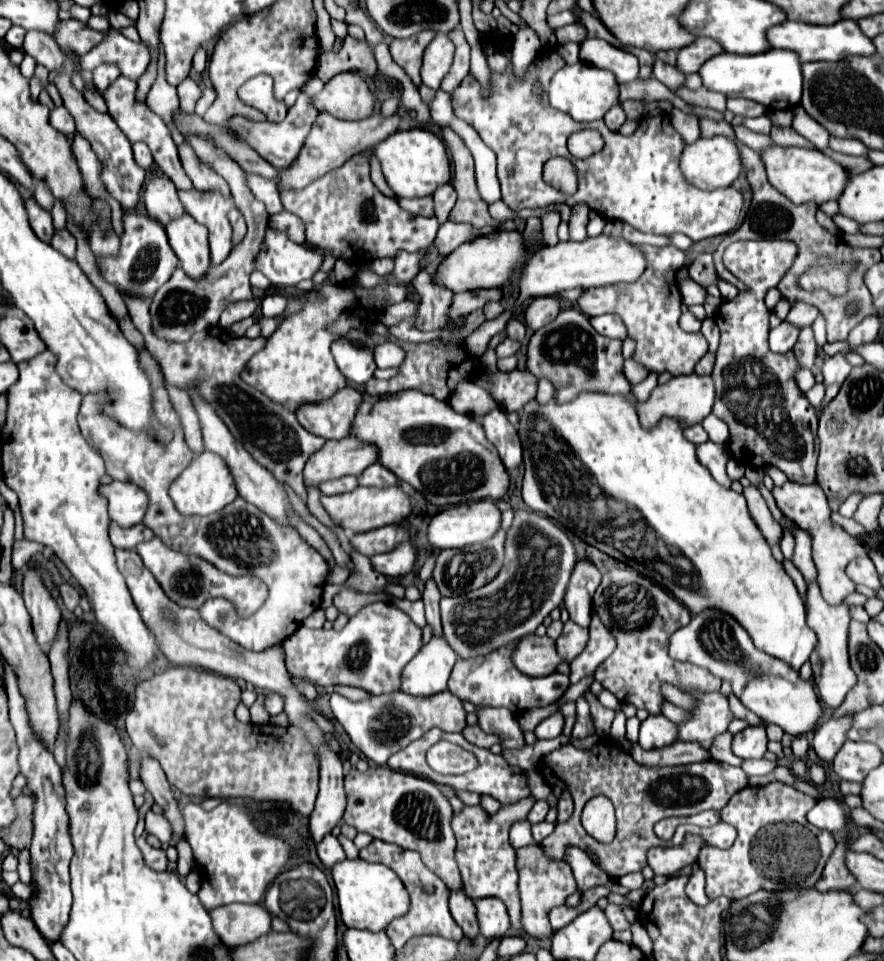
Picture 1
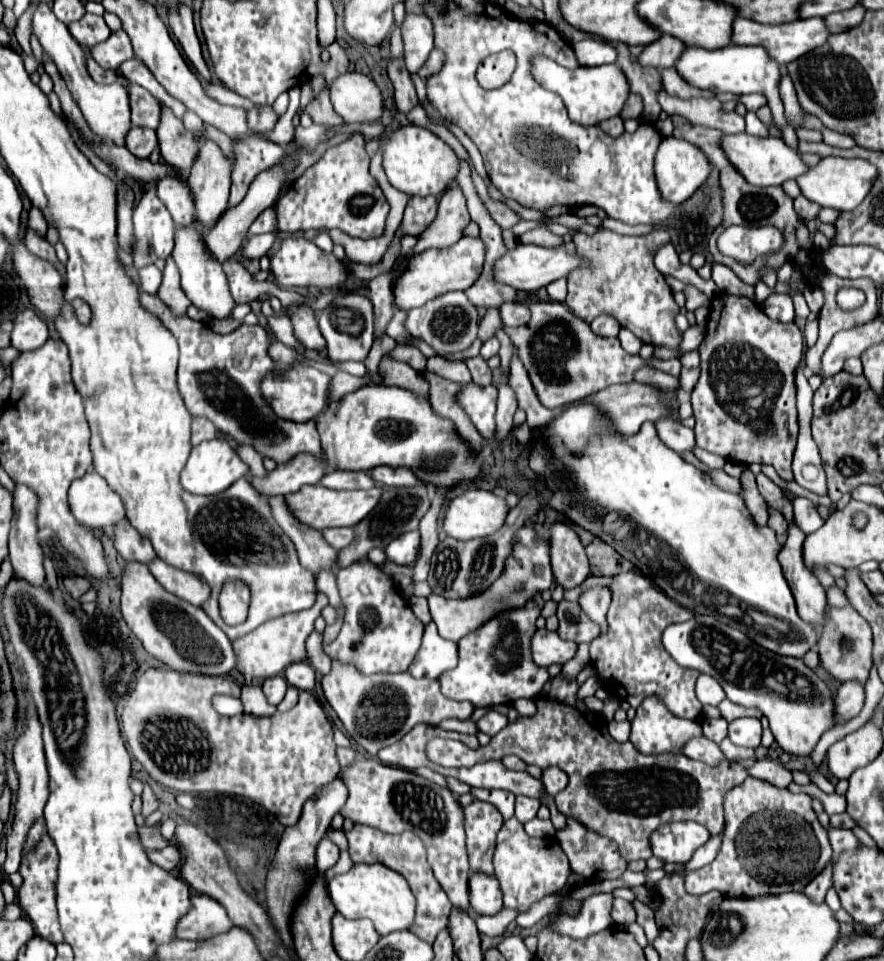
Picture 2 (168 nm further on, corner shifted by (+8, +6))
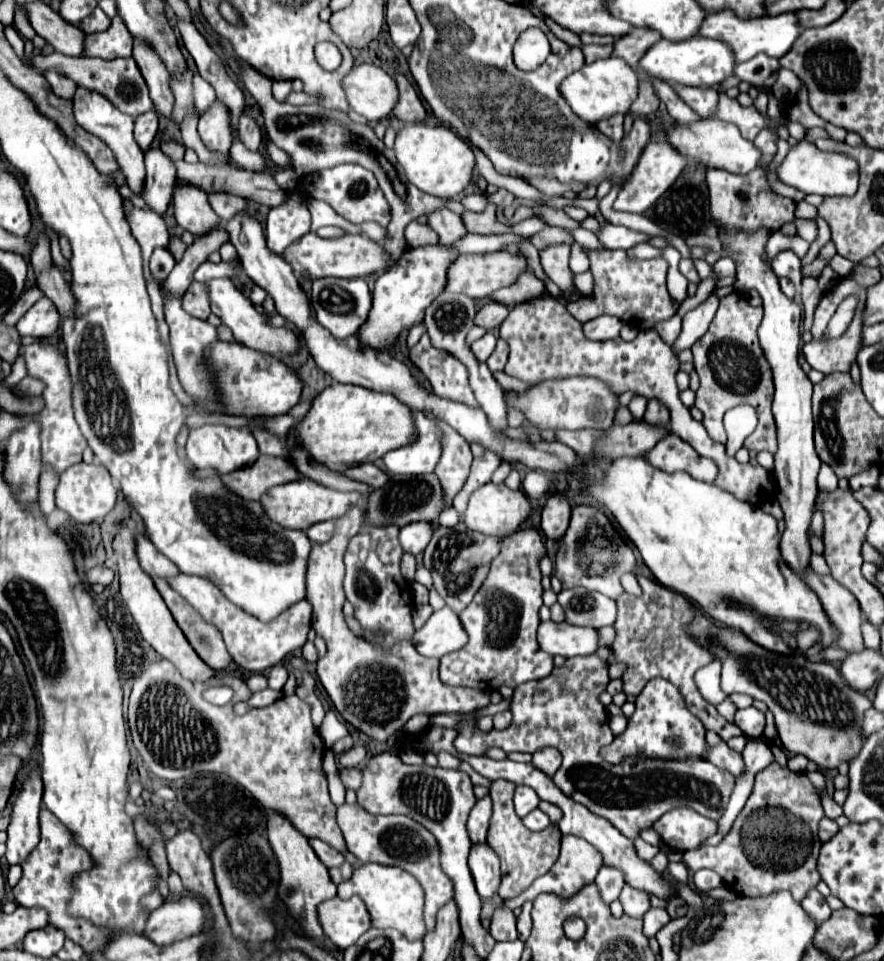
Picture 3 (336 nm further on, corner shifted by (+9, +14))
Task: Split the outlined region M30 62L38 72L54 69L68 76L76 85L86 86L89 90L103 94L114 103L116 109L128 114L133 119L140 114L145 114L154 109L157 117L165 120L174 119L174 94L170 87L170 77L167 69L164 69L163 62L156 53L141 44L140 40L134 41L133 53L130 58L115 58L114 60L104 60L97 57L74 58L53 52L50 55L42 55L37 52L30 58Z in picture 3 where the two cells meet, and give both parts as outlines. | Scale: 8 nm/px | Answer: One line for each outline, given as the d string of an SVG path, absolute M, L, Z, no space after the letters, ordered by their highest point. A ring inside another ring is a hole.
M140 40L134 41L132 58L135 59L136 66L147 84L157 117L173 120L175 98L170 87L171 79L163 62L148 45L141 44Z
M37 52L29 59L36 71L57 70L71 78L71 80L76 82L76 85L86 86L89 90L103 94L103 96L110 99L111 103L114 103L116 109L121 110L124 114L128 114L133 119L153 109L147 84L144 82L143 75L140 73L139 67L136 66L135 59L132 57L104 60L97 57L67 57L56 52L44 56Z

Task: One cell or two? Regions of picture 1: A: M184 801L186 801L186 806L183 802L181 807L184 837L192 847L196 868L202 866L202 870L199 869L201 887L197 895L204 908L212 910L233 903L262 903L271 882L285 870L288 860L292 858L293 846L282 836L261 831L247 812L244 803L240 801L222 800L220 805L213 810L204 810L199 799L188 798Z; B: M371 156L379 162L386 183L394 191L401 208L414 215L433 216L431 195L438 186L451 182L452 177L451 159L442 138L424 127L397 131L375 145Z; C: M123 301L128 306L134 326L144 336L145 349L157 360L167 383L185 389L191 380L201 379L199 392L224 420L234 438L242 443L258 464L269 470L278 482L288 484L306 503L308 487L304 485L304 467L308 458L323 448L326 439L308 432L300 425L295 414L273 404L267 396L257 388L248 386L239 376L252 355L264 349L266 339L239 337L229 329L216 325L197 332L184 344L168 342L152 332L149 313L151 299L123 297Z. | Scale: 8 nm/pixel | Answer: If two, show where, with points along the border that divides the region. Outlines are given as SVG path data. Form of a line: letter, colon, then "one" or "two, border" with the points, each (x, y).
A: one
B: two, border (430, 196), (413, 197), (397, 198)
C: one

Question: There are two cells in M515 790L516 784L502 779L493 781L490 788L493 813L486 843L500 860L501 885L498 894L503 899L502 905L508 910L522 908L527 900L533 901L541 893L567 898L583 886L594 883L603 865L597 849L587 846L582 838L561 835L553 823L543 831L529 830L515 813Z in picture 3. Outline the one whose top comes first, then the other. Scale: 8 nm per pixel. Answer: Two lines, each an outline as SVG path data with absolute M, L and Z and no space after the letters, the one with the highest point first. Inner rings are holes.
M495 780L490 788L493 804L487 844L500 860L501 885L498 894L503 900L515 898L524 892L536 878L547 874L558 860L562 835L556 824L550 824L543 831L531 831L524 826L522 819L515 813L514 792L516 784L507 780Z
M562 835L559 858L553 864L551 870L547 874L536 878L524 892L521 892L515 898L502 900L502 905L506 906L508 910L522 908L527 900L533 901L541 893L553 893L558 894L559 897L567 898L572 894L576 894L576 891L581 890L583 886L594 883L602 865L602 857L600 857L600 853L595 847L587 846L586 841L582 838Z

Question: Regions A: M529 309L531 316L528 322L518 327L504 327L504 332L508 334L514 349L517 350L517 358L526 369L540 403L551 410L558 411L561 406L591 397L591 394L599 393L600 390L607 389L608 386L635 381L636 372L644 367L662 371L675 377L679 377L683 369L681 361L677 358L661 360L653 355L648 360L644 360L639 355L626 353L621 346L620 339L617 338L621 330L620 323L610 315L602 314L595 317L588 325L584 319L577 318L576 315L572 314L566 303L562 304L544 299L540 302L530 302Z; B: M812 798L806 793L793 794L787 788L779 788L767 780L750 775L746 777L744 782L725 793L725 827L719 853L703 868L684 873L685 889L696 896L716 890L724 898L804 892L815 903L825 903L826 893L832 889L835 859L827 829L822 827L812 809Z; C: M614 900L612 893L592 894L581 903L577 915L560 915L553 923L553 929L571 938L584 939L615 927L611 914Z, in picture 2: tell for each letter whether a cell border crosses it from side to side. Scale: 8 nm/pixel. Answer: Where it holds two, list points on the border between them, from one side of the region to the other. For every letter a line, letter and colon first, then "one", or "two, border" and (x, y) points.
A: two, border (589, 324), (590, 329), (596, 334), (603, 337), (616, 337)
B: two, border (833, 859), (803, 888), (803, 891)
C: one

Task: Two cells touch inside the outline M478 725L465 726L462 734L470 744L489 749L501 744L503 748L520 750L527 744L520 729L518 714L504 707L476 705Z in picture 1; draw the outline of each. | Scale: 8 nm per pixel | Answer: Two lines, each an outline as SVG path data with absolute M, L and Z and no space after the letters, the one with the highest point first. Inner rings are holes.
M476 705L478 727L483 732L498 736L501 746L512 750L520 750L527 744L523 730L520 729L518 714L504 707Z
M467 725L463 728L461 733L469 740L470 744L474 744L478 747L489 749L492 745L501 744L501 739L498 736L483 732L477 725Z

